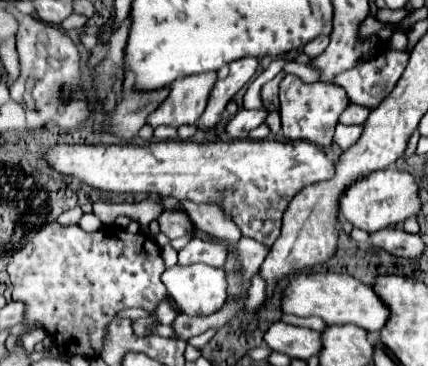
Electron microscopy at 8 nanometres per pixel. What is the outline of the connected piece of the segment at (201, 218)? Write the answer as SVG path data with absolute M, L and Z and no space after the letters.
M164 197L163 205L165 210L169 210L177 205L185 206L185 210L189 212L191 220L205 232L223 238L231 244L235 244L241 238L239 228L233 224L233 220L229 220L229 216L225 216L225 212L217 210L215 206L199 206L188 200L178 201L173 197Z

